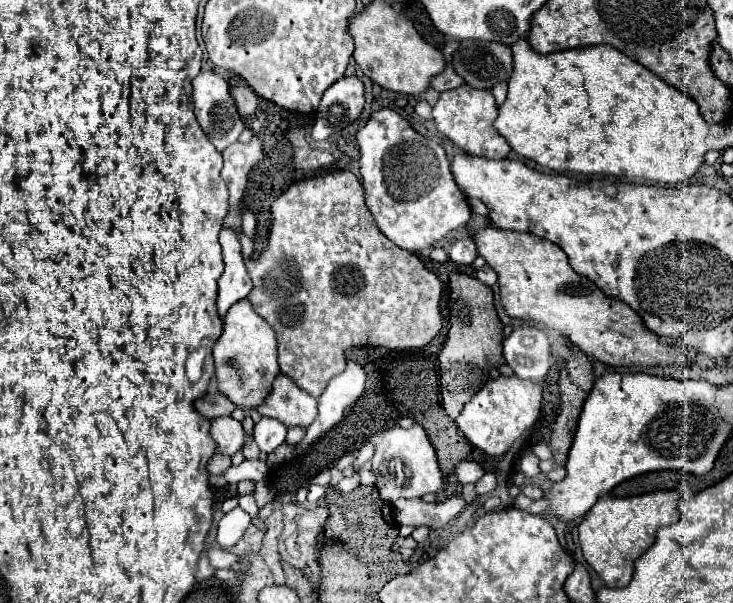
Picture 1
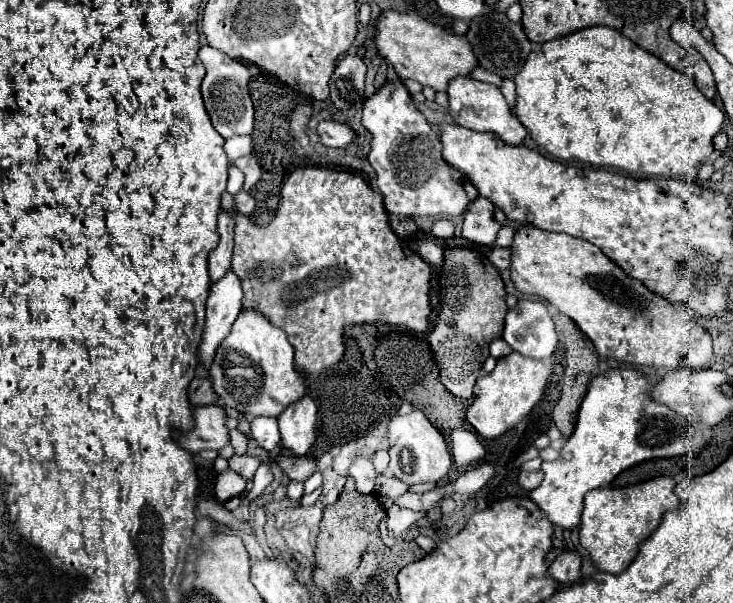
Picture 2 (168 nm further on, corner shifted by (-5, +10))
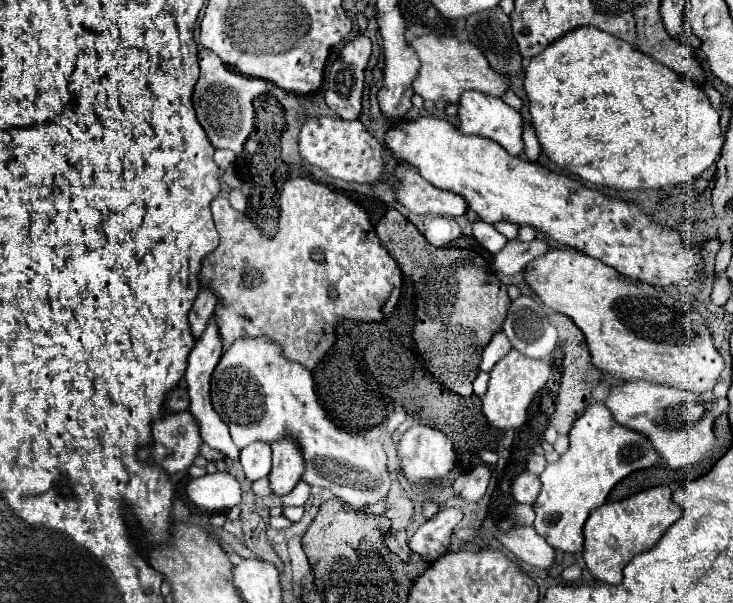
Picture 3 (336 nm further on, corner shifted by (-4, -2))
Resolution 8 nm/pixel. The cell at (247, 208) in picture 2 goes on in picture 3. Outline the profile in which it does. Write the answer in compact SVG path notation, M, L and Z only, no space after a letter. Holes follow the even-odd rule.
M231 190L229 194L229 200L231 200L231 206L237 210L237 212L247 212L247 206L249 206L249 200L239 192L239 190Z

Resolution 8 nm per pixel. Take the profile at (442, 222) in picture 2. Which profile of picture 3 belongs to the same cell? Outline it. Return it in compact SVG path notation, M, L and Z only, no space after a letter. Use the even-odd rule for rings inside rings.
M425 216L425 232L423 236L433 246L447 246L449 242L457 240L461 236L461 228L453 218L443 216Z

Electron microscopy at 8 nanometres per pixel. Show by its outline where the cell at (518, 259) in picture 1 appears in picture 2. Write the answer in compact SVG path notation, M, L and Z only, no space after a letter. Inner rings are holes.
M522 226L516 230L512 242L512 282L524 294L534 294L548 300L562 314L570 316L578 328L592 340L600 356L654 368L706 368L712 358L712 338L696 322L690 308L676 306L664 296L650 292L640 280L630 278L620 266L616 266L602 250L588 240L572 238L568 234L552 234L546 230L536 230L532 226Z

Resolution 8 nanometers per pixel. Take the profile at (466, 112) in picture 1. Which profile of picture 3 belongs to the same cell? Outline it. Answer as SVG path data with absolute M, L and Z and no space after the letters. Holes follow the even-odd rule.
M465 92L459 102L459 130L463 134L477 134L489 140L495 140L501 144L511 156L519 156L523 152L523 140L521 140L521 126L523 118L517 110L507 106L501 98L493 98L481 92Z

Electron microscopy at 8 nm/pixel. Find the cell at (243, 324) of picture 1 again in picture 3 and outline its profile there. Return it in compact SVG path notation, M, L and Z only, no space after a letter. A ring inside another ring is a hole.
M235 340L211 376L211 400L229 426L237 448L257 440L271 444L283 436L293 436L301 444L307 464L303 480L311 486L331 490L333 496L353 508L377 504L379 496L387 494L391 478L381 444L367 442L363 434L339 430L317 400L313 374L303 364L285 360L281 346L273 344L273 340Z

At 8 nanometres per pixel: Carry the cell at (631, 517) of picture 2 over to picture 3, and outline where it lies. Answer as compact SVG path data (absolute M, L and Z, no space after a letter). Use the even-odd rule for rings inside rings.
M667 486L647 488L625 500L609 502L593 510L583 526L583 534L585 534L583 560L589 572L601 582L619 584L627 562L635 554L651 550L679 516L681 516L681 508L671 500L671 490Z

